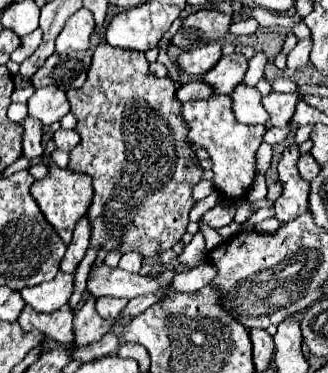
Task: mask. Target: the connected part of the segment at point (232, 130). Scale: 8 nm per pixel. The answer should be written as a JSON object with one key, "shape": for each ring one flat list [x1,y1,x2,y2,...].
{"shape":[[214,94,208,100,192,100,182,104,182,120,186,120,188,126,188,140,192,146,202,146,212,162,214,170,214,188,222,194,224,202,238,202,246,198,250,192,256,166,254,166,254,154,258,146,262,144,262,132,266,130,264,124,240,124,234,118,232,106,230,106,230,96,220,96]]}

